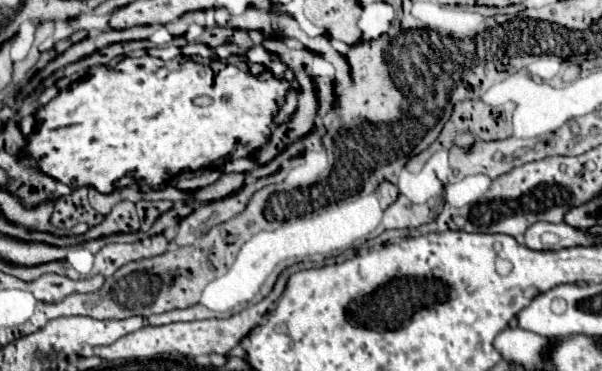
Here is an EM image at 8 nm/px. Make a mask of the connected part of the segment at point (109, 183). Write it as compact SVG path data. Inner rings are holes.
M144 55L144 57L124 57L118 65L114 67L92 67L82 79L78 79L76 83L72 83L68 89L60 91L48 105L44 105L42 109L38 109L36 113L36 125L34 131L26 137L26 147L16 155L18 159L26 159L30 157L38 171L68 185L70 189L76 187L96 187L100 193L112 193L116 189L128 187L128 185L148 185L150 189L164 189L168 185L176 185L178 177L188 175L188 173L202 173L206 169L222 169L226 161L234 159L234 157L248 157L254 149L262 147L266 143L266 139L270 137L270 123L272 117L276 115L276 101L284 101L286 93L290 89L288 81L278 81L264 65L254 65L254 63L246 63L244 57L230 57L230 59L202 59L196 55L178 55L170 61L152 57L152 55Z

